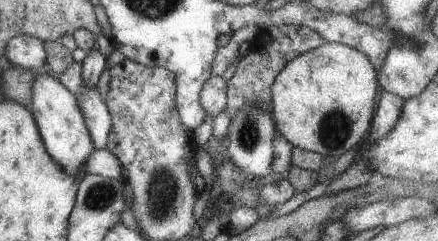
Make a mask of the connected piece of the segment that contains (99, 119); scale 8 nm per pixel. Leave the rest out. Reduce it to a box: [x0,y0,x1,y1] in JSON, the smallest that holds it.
[57,61,111,149]

